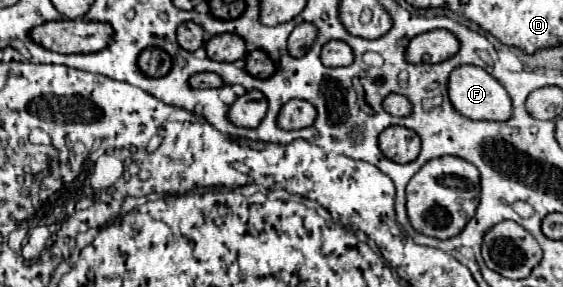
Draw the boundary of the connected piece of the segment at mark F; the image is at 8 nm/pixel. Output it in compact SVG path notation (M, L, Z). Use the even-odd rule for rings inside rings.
M460 65L448 77L448 97L456 111L468 119L488 119L488 121L506 121L512 115L512 103L506 89L484 69L474 65Z

